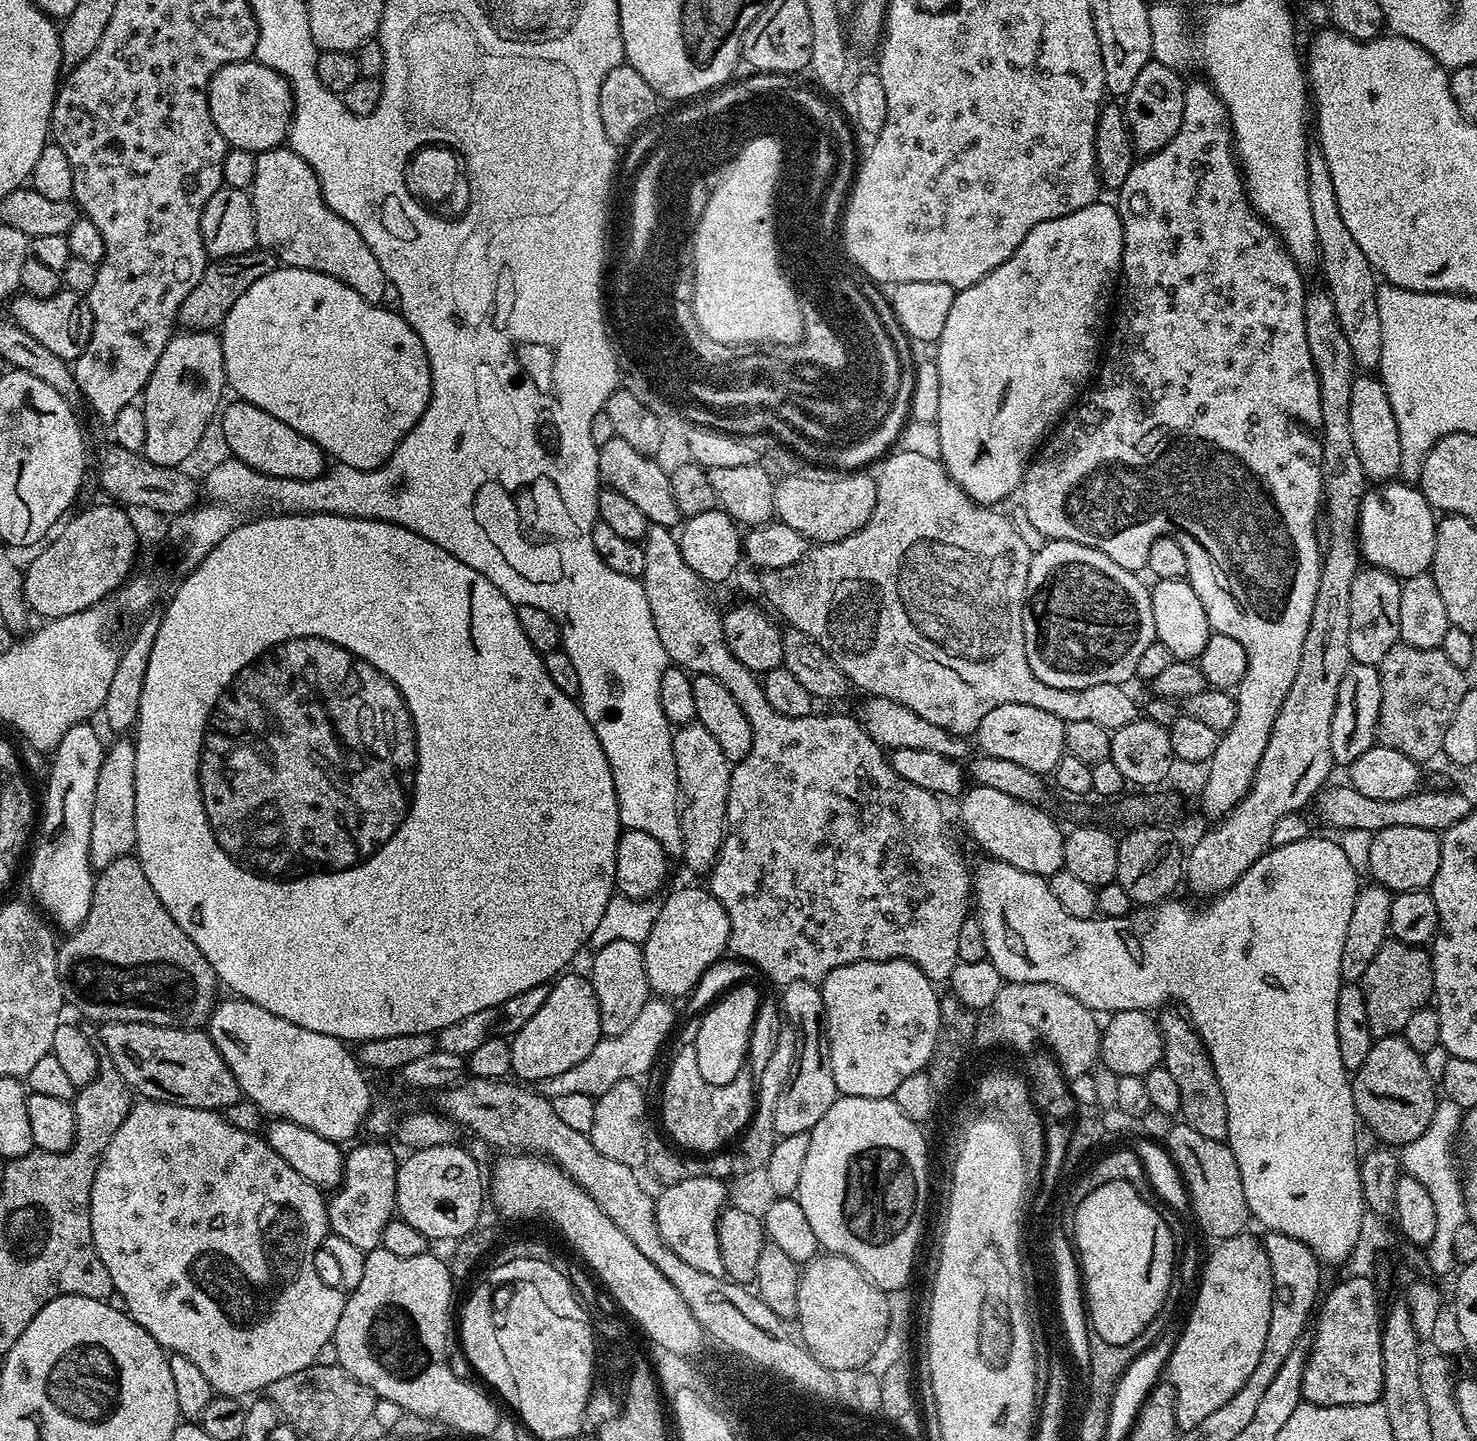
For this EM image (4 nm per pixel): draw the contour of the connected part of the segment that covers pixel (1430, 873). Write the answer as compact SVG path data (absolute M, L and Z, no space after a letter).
M1390 826L1372 833L1370 866L1367 875L1389 892L1423 892L1431 889L1438 862L1442 858L1441 833L1422 830L1419 826Z

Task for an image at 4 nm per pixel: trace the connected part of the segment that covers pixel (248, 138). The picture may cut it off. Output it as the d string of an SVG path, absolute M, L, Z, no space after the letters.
M253 58L222 66L206 89L210 118L229 146L247 152L265 152L281 147L292 125L292 87L270 66Z

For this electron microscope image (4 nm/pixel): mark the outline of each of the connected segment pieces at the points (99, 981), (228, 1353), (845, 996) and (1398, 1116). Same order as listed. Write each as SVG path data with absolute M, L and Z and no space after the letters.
M135 855L123 856L114 862L110 862L110 866L99 869L98 875L95 877L92 905L89 913L86 914L85 920L67 938L69 940L65 944L63 941L56 949L60 989L63 990L65 1001L71 1007L73 1004L86 1019L96 1020L97 1025L109 1024L110 1022L142 1022L143 1024L153 1024L163 1028L203 1029L212 1016L212 1011L216 1009L218 1003L216 972L210 966L210 962L206 962L206 954L202 954L202 950L198 950L198 946L194 946L194 942L190 942L190 934L186 934L186 930L182 930L182 926L178 926L178 922L174 922L174 918L170 918L170 910L166 910L166 906L162 906L162 898L158 898L158 894L154 894L154 886L150 886L150 878L146 878L139 859Z
M147 1098L133 1103L122 1126L118 1126L114 1138L110 1138L110 1146L106 1146L106 1154L94 1174L94 1186L90 1190L90 1230L98 1258L102 1258L102 1266L106 1266L110 1274L113 1289L126 1298L128 1315L169 1353L190 1358L190 1362L202 1370L206 1382L210 1382L213 1393L235 1398L263 1393L280 1378L315 1364L318 1350L334 1340L346 1296L339 1287L331 1288L316 1269L316 1252L318 1256L324 1237L330 1232L325 1193L306 1182L290 1162L274 1154L263 1135L238 1130L238 1126L231 1124L227 1115L219 1111Z
M863 960L854 962L850 966L838 966L838 970L830 970L826 978L819 985L824 1003L824 1019L826 1021L826 1031L828 1033L828 1049L830 1050L830 1066L834 1070L834 1082L836 1091L840 1096L857 1096L858 1098L882 1098L889 1099L898 1090L898 1085L910 1074L918 1074L925 1071L931 1062L934 1054L935 1042L938 1038L940 1028L940 1001L941 993L936 993L937 985L918 970L909 960Z
M1393 1034L1373 1039L1366 1062L1355 1069L1351 1077L1356 1115L1377 1136L1377 1141L1388 1146L1403 1146L1414 1142L1430 1126L1438 1103L1438 1088L1426 1074L1421 1053L1406 1042L1403 1035Z

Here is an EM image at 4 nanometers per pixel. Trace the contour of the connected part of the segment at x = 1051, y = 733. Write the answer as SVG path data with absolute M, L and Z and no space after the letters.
M1007 704L990 710L990 714L982 718L974 734L974 744L976 740L983 755L1006 758L1009 762L1018 762L1018 766L1026 766L1026 770L1052 774L1058 762L1066 755L1064 726L1064 721L1054 718L1054 714L1047 710L1038 710L1038 706Z

